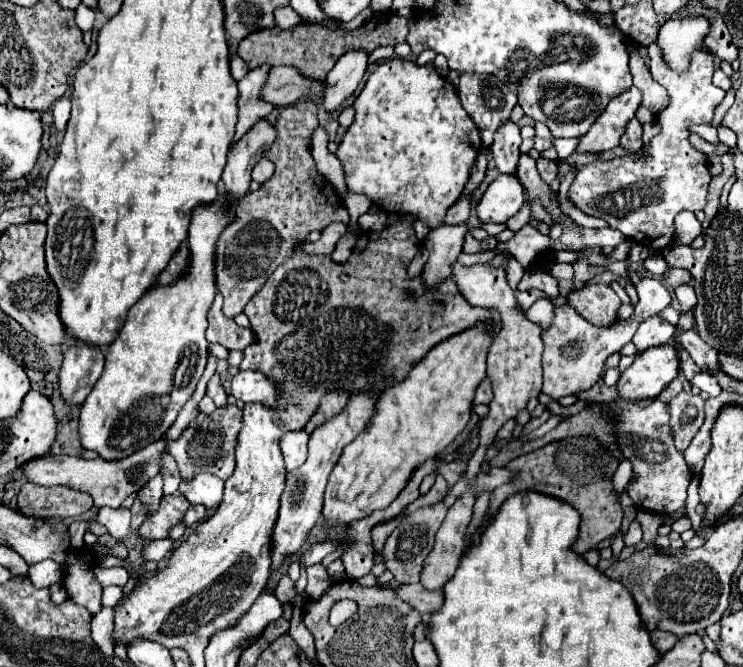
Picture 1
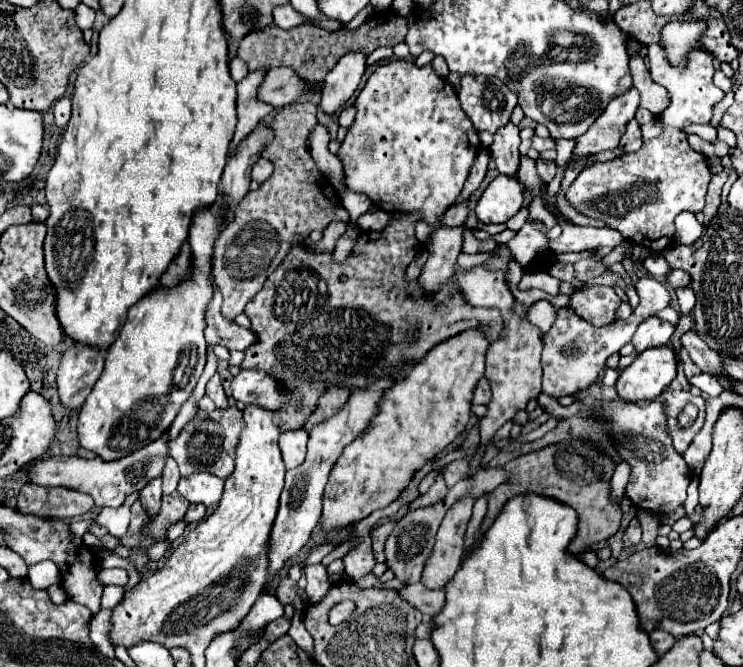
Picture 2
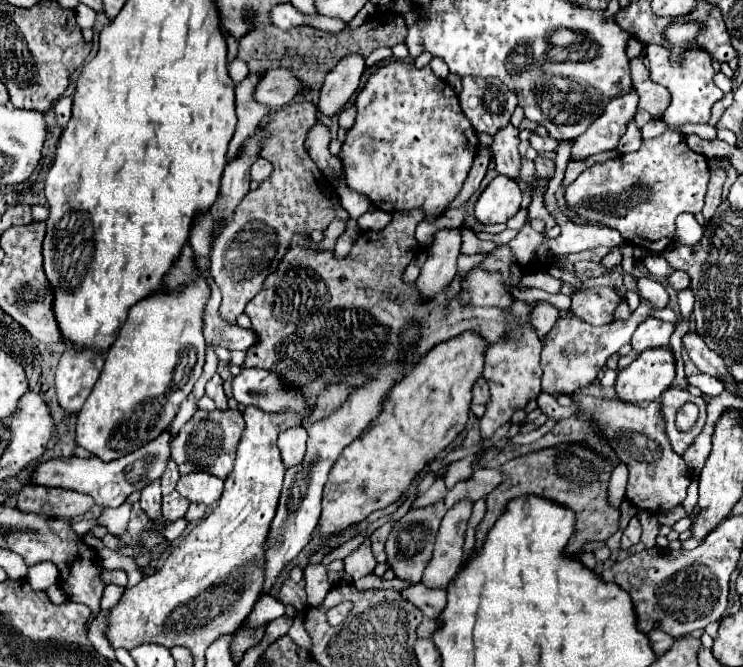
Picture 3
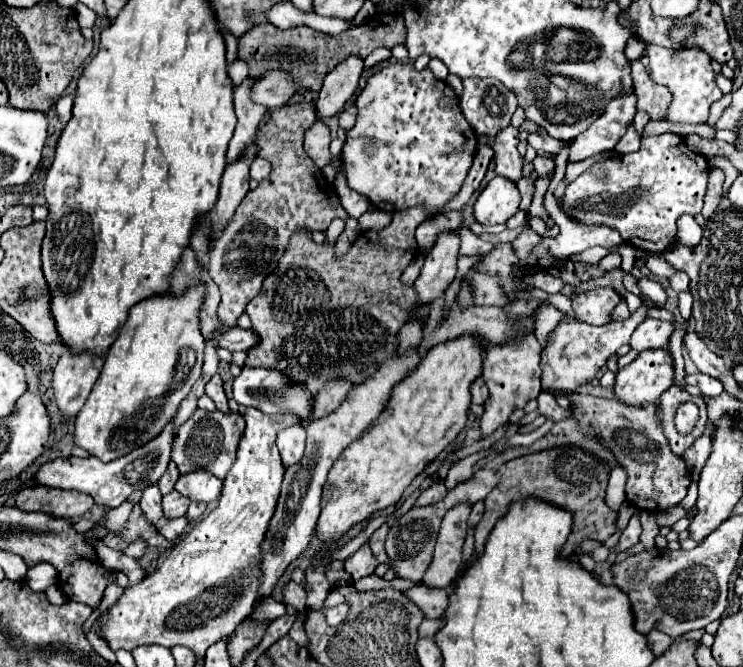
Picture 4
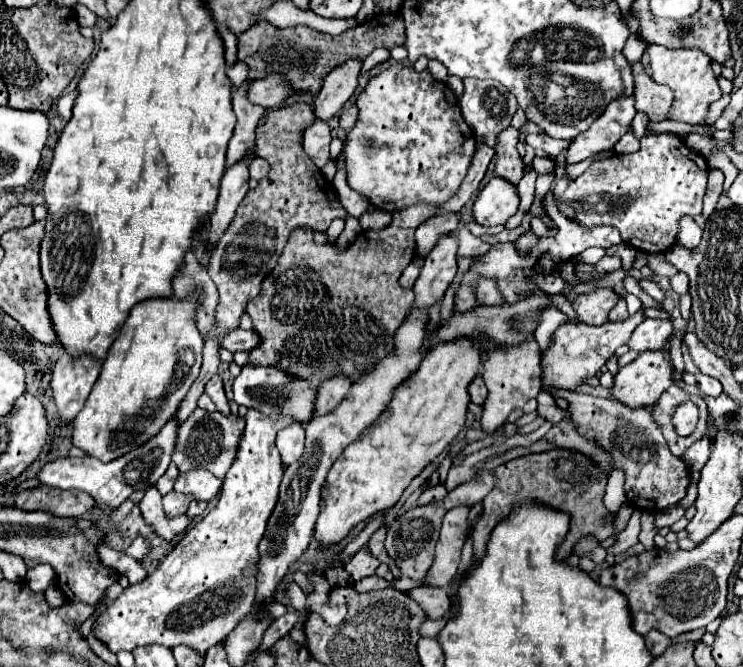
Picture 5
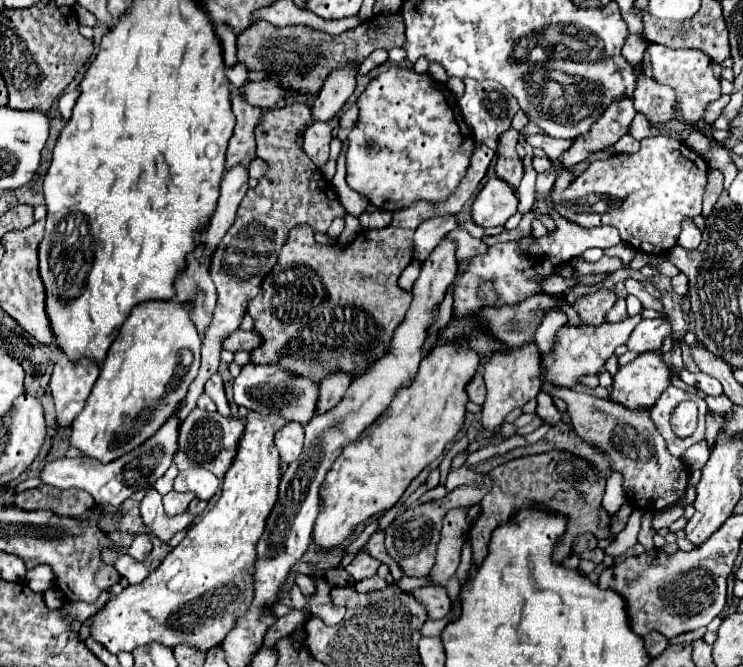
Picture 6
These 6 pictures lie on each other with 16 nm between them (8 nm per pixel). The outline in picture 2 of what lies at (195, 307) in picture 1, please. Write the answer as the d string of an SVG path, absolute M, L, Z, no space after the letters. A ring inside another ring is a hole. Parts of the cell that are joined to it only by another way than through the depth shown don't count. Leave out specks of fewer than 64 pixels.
M216 204L208 210L200 210L194 214L192 228L190 228L190 246L194 252L194 276L188 282L182 282L178 288L160 288L144 296L140 302L136 302L130 312L128 320L122 326L116 342L106 352L106 364L102 370L102 376L98 378L98 384L92 388L90 396L86 398L80 414L78 414L78 444L102 460L118 460L134 450L142 448L144 444L156 440L162 432L168 430L168 426L174 422L180 406L188 400L192 394L204 364L206 364L206 340L204 340L204 312L212 298L212 276L210 276L210 258L214 242L220 234L220 230L226 226L226 220L222 220L216 212Z

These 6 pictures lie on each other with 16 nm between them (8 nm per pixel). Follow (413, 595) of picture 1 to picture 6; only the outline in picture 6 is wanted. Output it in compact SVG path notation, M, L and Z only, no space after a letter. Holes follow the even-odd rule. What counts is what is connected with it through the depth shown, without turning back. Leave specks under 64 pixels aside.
M428 586L412 590L412 594L420 600L420 604L426 608L430 618L446 618L450 614L450 598L442 586Z

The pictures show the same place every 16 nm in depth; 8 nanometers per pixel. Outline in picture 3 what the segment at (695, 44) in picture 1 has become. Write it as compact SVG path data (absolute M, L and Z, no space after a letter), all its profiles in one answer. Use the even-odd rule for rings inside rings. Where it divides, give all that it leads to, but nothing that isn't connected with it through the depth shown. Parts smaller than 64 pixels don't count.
M676 22L676 24L672 24L672 26L668 26L668 30L666 30L666 38L670 40L670 44L672 44L672 48L670 48L670 52L672 52L672 56L676 56L676 52L684 52L684 50L688 50L688 48L692 48L690 46L690 40L692 38L696 38L696 32L700 30L700 24L680 24L680 22Z

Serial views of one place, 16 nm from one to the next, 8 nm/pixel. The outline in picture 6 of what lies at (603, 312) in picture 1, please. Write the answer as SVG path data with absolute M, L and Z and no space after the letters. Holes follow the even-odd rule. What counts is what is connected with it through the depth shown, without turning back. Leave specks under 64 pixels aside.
M598 290L590 296L582 296L576 300L574 310L580 314L584 324L602 324L606 318L606 312L614 306L616 296L608 290Z

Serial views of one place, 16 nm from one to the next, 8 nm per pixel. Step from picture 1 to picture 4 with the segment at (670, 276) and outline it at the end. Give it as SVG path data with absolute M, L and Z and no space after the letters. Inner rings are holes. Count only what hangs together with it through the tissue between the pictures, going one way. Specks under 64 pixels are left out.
M676 272L672 278L670 278L670 286L674 292L686 292L688 290L688 276L684 272Z

